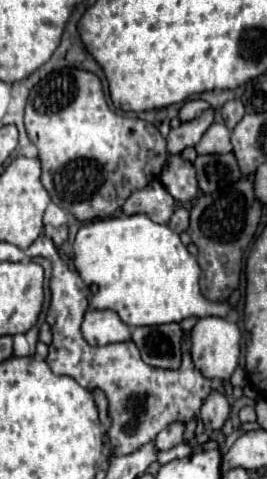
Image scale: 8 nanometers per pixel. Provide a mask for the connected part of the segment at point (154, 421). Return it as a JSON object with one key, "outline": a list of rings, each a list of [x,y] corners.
{"outline":[[[38,237],[28,249],[28,257],[48,257],[52,261],[52,279],[50,279],[50,309],[46,313],[46,321],[52,327],[54,341],[50,345],[50,353],[46,363],[56,375],[68,375],[76,379],[80,385],[88,389],[100,387],[110,403],[112,427],[106,433],[106,443],[114,449],[116,455],[128,455],[140,449],[144,443],[154,441],[154,437],[168,427],[170,423],[182,421],[190,423],[200,411],[202,399],[212,391],[210,379],[206,379],[190,359],[190,337],[184,333],[182,339],[182,367],[178,371],[162,371],[148,367],[138,347],[132,341],[112,343],[104,347],[90,347],[80,333],[82,313],[88,309],[86,301],[86,285],[76,271],[70,271],[68,265],[60,259],[58,249],[46,237]]]}

